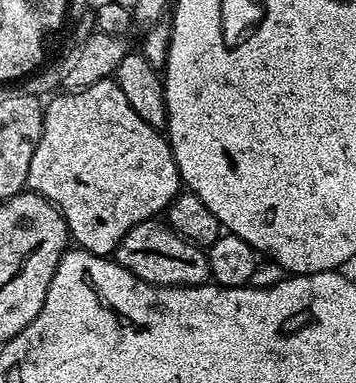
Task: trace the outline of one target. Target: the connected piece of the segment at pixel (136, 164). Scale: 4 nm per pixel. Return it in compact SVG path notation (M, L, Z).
M116 81L95 82L72 92L61 92L44 107L45 119L31 168L27 172L27 186L34 194L41 194L56 206L69 229L69 237L80 249L109 256L131 232L131 228L145 224L148 218L168 211L174 198L182 193L181 173L169 139L157 130L131 104Z

